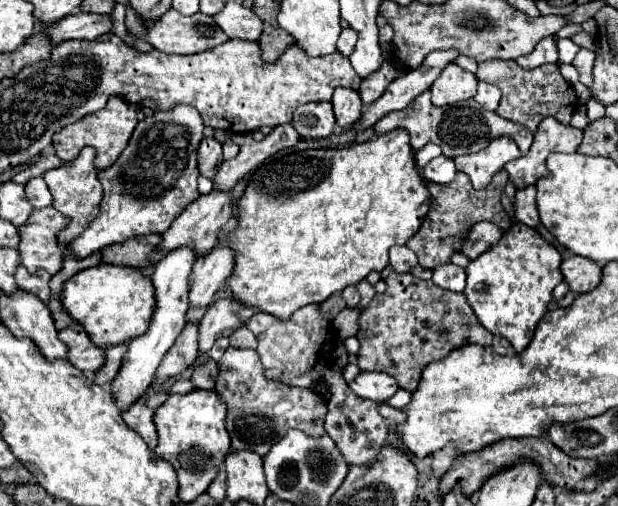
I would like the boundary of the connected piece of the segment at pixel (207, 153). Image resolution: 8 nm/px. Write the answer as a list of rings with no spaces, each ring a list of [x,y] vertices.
[[[204,137],[202,143],[200,143],[200,149],[198,149],[200,175],[204,175],[208,179],[214,179],[222,161],[224,161],[222,159],[222,145],[212,137]]]

